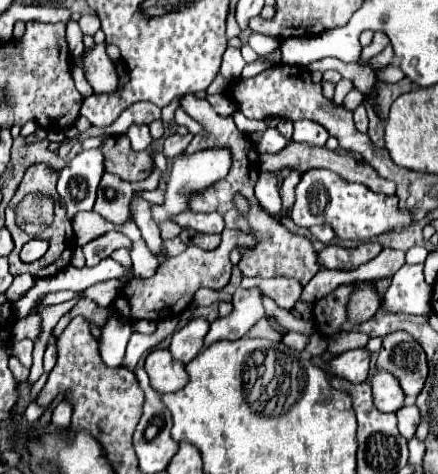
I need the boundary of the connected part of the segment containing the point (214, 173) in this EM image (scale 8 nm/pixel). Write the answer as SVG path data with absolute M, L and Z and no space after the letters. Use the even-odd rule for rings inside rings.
M216 149L176 157L168 179L166 203L152 205L152 215L156 215L156 223L170 219L170 215L186 211L188 191L204 191L204 187L210 187L212 183L224 179L228 175L228 169L230 163L224 163L224 157L216 155Z

